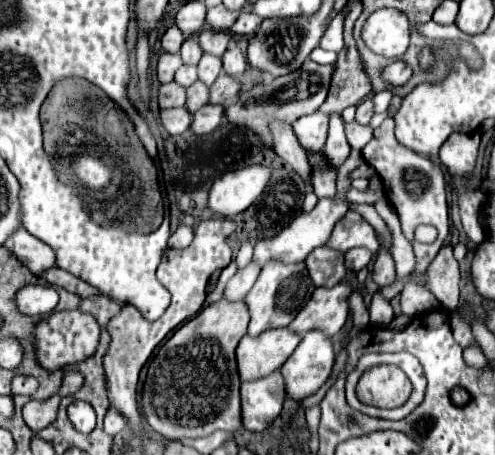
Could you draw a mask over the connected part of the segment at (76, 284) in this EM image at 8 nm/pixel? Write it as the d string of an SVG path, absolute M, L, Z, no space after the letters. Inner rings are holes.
M50 268L50 270L46 270L46 272L42 274L42 278L48 280L48 284L52 284L52 286L60 286L60 288L64 288L64 290L68 290L68 292L74 292L74 294L80 294L80 296L98 294L96 288L92 288L90 284L82 282L80 278L68 274L68 272L60 270L60 268Z

